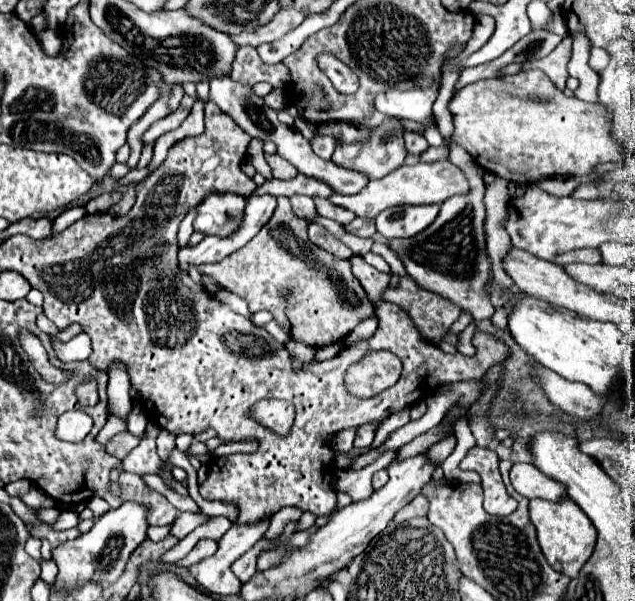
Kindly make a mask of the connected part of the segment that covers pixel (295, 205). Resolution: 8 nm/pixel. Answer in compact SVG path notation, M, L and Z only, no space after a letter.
M292 196L292 210L298 218L306 220L306 222L314 222L316 220L316 208L314 208L314 200L310 196Z

